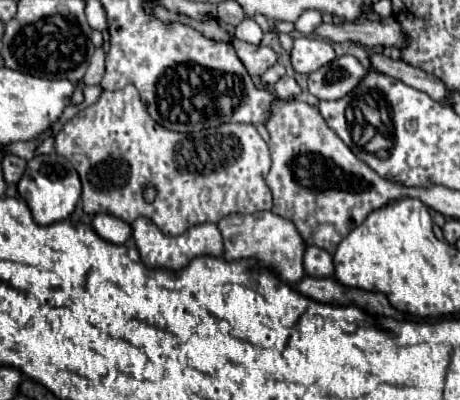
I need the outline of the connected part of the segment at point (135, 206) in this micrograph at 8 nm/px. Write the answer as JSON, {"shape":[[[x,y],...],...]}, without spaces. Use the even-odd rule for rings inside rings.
{"shape":[[[133,84],[115,92],[103,90],[95,104],[79,110],[55,136],[55,150],[71,160],[77,170],[83,184],[83,210],[91,216],[105,212],[125,220],[127,224],[139,216],[147,216],[163,234],[179,236],[195,224],[217,224],[227,214],[271,210],[271,190],[265,184],[265,176],[271,166],[269,146],[253,124],[221,124],[215,130],[201,130],[195,134],[171,132],[153,122]],[[145,186],[153,186],[157,190],[153,202],[143,198]]]}

